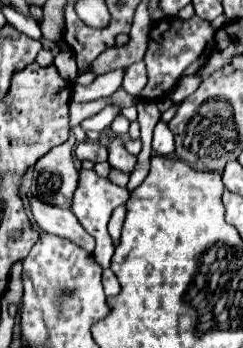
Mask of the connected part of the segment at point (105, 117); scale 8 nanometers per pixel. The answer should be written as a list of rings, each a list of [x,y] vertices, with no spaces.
[[[106,107],[106,109],[102,109],[98,115],[94,115],[94,117],[88,117],[88,119],[84,119],[82,123],[80,123],[80,127],[84,129],[84,131],[88,131],[88,129],[94,129],[94,131],[104,131],[110,123],[112,123],[112,119],[121,113],[121,109],[116,109],[116,107]]]

